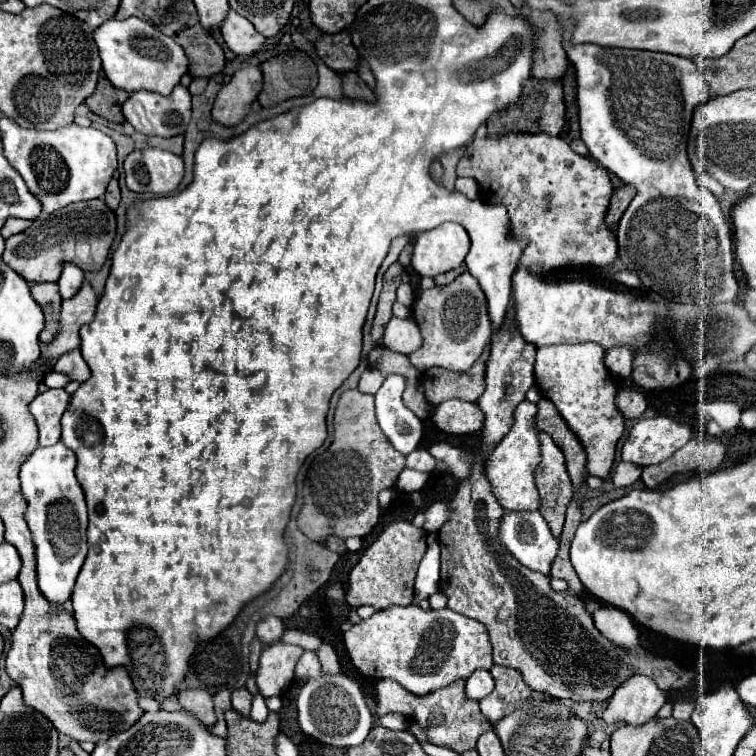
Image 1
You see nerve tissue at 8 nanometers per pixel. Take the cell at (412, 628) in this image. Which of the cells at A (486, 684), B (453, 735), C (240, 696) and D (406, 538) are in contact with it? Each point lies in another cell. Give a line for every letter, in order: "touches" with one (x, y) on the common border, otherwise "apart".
A: touches (476, 669)
B: touches (419, 694)
C: apart
D: touches (393, 606)

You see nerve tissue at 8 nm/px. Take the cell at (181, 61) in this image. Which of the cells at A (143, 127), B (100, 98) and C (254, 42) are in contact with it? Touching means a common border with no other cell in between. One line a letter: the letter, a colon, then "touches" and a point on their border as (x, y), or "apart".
A: touches (156, 92)
B: touches (116, 86)
C: apart

